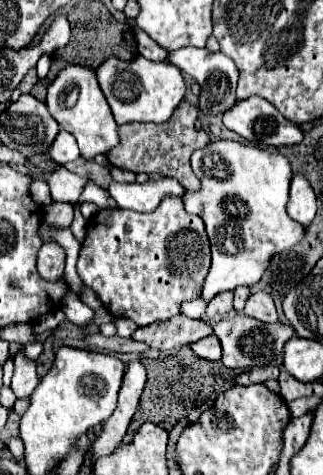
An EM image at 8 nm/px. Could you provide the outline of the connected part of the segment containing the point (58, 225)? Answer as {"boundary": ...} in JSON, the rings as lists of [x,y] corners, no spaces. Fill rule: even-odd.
{"boundary":[[[53,201],[45,209],[45,223],[53,229],[67,229],[74,218],[74,208],[67,202]]]}

